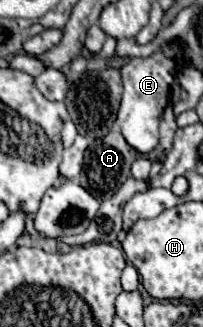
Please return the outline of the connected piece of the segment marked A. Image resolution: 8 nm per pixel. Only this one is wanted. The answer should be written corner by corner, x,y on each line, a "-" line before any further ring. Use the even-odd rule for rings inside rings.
112,128
104,138
98,138
94,140
88,148
86,148
86,154
84,154
84,166
82,166
82,172
84,172
84,182
80,182
80,186
90,192
98,202
102,200
108,200
124,182
126,178
130,176
130,166
132,162
140,158
140,154
126,144
124,136
120,134
118,128

